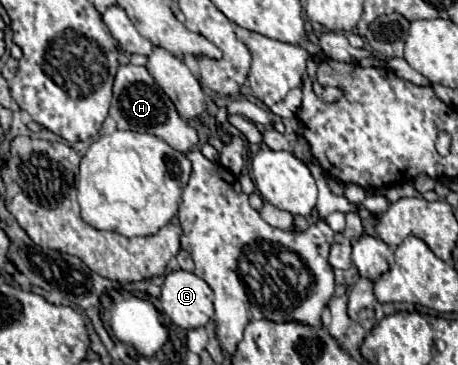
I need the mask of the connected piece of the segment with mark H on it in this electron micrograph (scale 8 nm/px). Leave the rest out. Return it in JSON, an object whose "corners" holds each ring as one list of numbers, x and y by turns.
{"corners":[[128,64,118,68,116,80,114,80,114,98,110,106,110,116,116,120,118,130,154,134,178,152,188,152,198,142,196,130,178,116,172,100,164,94,164,90,156,84,156,80,150,76,150,72,144,66]]}

